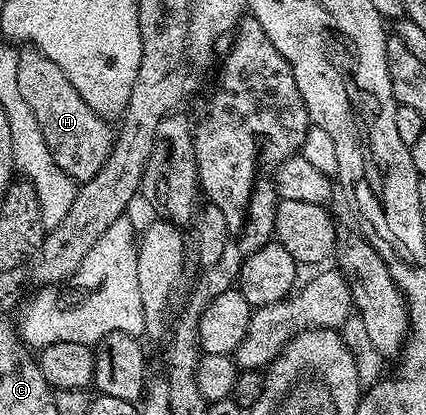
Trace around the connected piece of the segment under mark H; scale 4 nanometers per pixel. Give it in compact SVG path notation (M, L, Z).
M23 47L18 50L17 91L25 103L29 103L29 111L37 119L37 127L41 127L41 135L47 144L47 150L53 155L57 167L65 171L65 175L76 183L93 179L101 171L101 167L109 159L111 148L117 140L116 130L108 118L100 116L77 95L77 87L69 83L65 71L53 63L41 50L34 47Z

